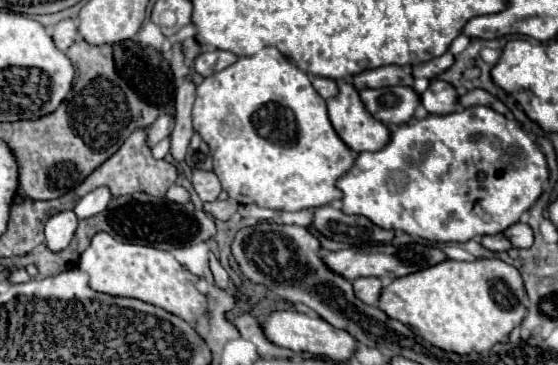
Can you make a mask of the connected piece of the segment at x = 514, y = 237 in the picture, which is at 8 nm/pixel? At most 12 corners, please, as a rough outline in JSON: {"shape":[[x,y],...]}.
{"shape":[[525,223],[511,225],[503,235],[513,247],[531,247],[533,231]]}

